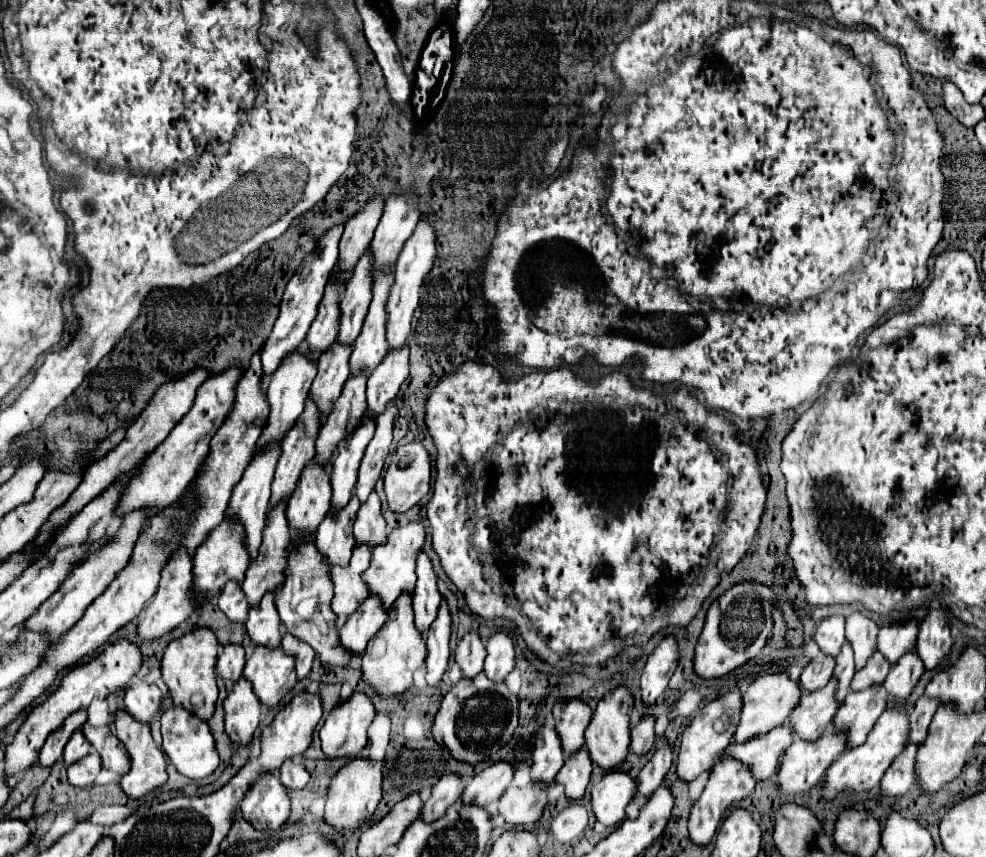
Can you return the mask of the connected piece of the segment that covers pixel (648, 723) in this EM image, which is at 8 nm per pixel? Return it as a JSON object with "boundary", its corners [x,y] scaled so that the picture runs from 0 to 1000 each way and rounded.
{"boundary":[[[654,834],[640,853],[640,874],[646,881],[654,881],[662,874],[664,867],[664,839],[660,834]]]}

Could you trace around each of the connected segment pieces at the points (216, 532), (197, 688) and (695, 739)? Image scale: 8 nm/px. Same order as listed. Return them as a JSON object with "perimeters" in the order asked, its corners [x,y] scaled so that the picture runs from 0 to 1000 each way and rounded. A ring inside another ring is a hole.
{"perimeters":[[[[228,603],[224,608],[224,613],[220,613],[216,620],[212,620],[210,629],[198,641],[196,648],[196,690],[200,697],[204,699],[214,699],[220,690],[224,690],[224,685],[228,685],[228,680],[232,676],[240,676],[244,680],[248,664],[253,662],[255,652],[253,652],[253,643],[248,638],[248,615],[244,613],[244,608]]],[[[210,732],[198,734],[194,739],[188,739],[182,746],[175,746],[165,762],[163,781],[165,781],[165,795],[173,806],[173,816],[177,820],[184,820],[192,825],[192,830],[200,832],[204,839],[210,839],[216,834],[216,825],[222,811],[220,797],[218,797],[218,771],[222,764],[222,748],[218,739]]],[[[752,804],[739,806],[731,813],[727,813],[725,818],[717,820],[701,841],[701,846],[693,853],[691,858],[691,874],[689,874],[689,888],[687,888],[687,904],[695,911],[703,911],[709,902],[719,900],[729,886],[729,881],[733,881],[733,876],[737,874],[737,869],[743,862],[743,855],[747,851],[749,844],[749,834],[752,834],[752,820],[754,818],[754,809]]]]}

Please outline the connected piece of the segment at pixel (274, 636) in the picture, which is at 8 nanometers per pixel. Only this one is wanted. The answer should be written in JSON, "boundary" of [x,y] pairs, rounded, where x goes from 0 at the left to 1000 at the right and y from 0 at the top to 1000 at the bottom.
{"boundary":[[[275,692],[265,699],[263,708],[255,708],[248,732],[259,753],[271,753],[271,755],[285,753],[285,722],[281,718]]]}

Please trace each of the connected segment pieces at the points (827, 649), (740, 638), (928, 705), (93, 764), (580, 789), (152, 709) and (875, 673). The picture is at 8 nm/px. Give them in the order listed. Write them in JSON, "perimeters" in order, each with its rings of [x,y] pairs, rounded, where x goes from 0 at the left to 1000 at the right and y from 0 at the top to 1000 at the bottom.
{"perimeters":[[[[843,718],[835,722],[825,741],[829,753],[835,762],[849,767],[853,760],[853,753],[857,750],[857,720],[855,718]]],[[[749,678],[737,687],[729,699],[725,699],[717,713],[709,750],[705,755],[705,785],[723,792],[731,790],[756,771],[764,769],[780,748],[784,736],[784,687],[770,678]]],[[[934,811],[928,820],[928,827],[924,832],[924,855],[922,855],[922,867],[934,867],[940,858],[940,851],[942,851],[942,844],[948,834],[952,825],[952,818],[948,816],[942,816],[938,811]]],[[[92,876],[86,886],[70,893],[70,897],[68,897],[70,914],[76,918],[92,918],[96,914],[100,897],[102,897],[102,886],[96,876]]],[[[587,874],[585,879],[577,881],[573,893],[567,897],[563,911],[573,916],[573,925],[579,932],[589,932],[593,925],[593,918],[597,914],[597,904],[601,900],[601,888],[595,879],[595,874]]],[[[137,792],[129,804],[127,804],[127,827],[143,844],[151,844],[157,832],[161,832],[161,818],[163,818],[163,806],[157,797],[149,797],[145,792]]],[[[887,757],[887,762],[881,767],[879,776],[867,785],[865,790],[865,797],[863,797],[863,804],[865,806],[873,806],[885,797],[896,797],[900,785],[904,781],[904,774],[900,774],[900,769],[894,764],[891,757]]]]}

